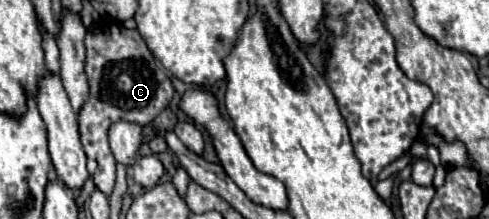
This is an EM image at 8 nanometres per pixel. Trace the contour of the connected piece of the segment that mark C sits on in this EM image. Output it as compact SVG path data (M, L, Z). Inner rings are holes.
M103 17L87 31L85 47L87 47L85 73L89 79L91 97L83 107L83 113L79 113L79 133L87 157L93 157L99 163L93 175L95 185L101 193L109 197L115 187L115 159L107 141L109 125L119 119L135 121L141 125L151 123L155 115L159 115L167 107L175 91L171 79L153 59L151 51L147 49L137 29L133 31L125 29L123 23Z

